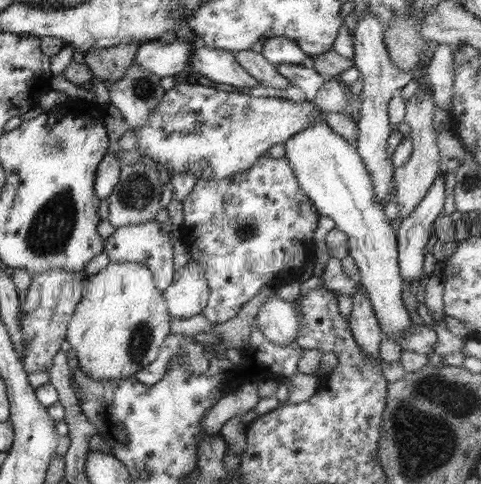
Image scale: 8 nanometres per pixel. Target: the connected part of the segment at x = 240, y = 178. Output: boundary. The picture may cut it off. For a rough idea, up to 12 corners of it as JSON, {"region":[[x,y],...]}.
{"region":[[286,157],[199,178],[180,239],[223,324],[300,281],[318,212]]}

